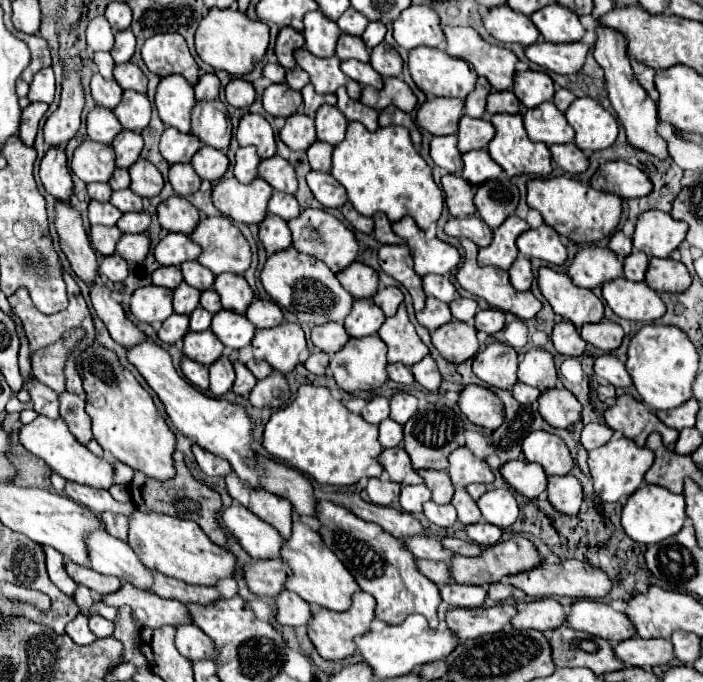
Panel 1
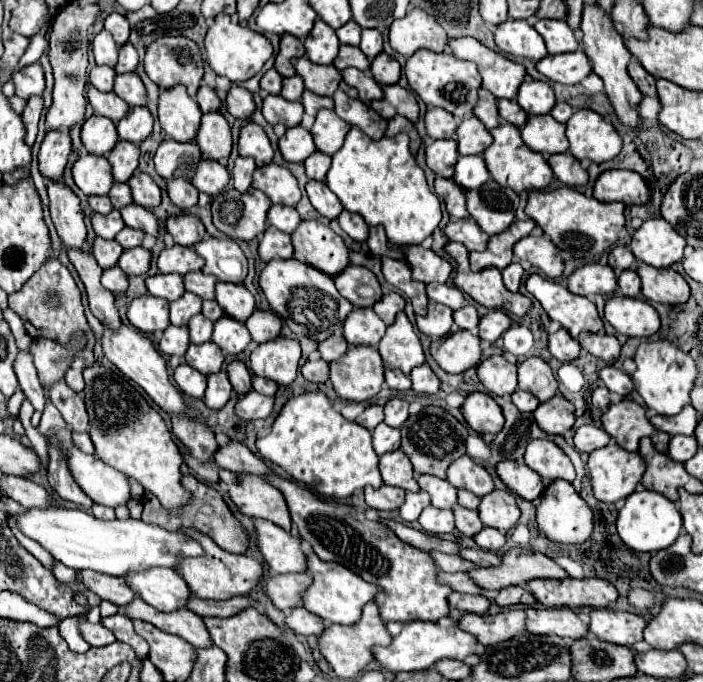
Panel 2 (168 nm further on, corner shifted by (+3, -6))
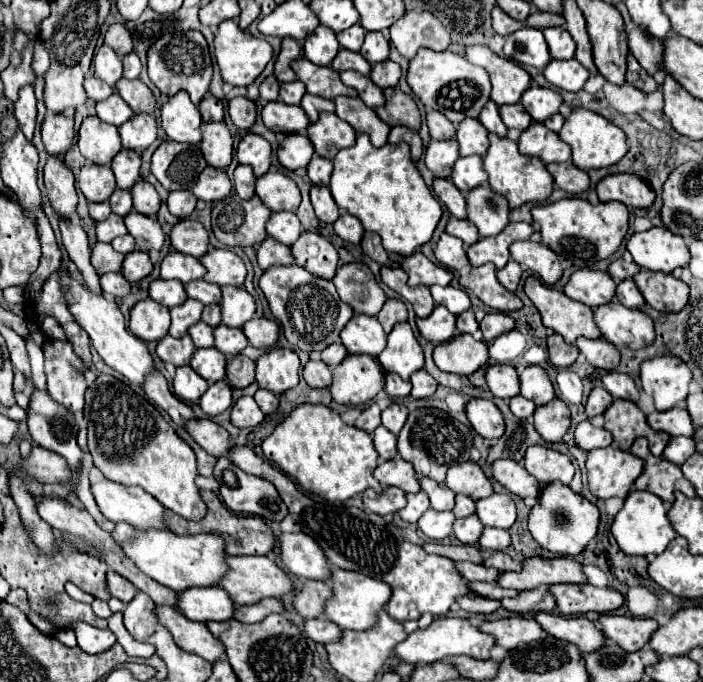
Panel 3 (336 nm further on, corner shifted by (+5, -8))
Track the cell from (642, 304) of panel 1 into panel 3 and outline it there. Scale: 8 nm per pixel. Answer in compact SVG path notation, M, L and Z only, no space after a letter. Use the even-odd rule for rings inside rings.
M609 302L593 312L593 318L601 330L601 336L613 346L629 346L639 350L655 340L653 320L633 308L625 308L619 302Z

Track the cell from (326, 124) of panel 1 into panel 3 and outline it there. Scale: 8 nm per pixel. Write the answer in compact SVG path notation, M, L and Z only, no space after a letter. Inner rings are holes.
M323 112L319 120L307 128L307 136L313 142L315 152L329 160L333 160L339 150L353 146L357 138L355 130L345 120L329 112Z

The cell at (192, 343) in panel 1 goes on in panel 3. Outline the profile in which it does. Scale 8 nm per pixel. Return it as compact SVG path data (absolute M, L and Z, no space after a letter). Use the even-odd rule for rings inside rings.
M201 348L191 358L191 368L201 374L209 384L225 380L225 356L217 348Z

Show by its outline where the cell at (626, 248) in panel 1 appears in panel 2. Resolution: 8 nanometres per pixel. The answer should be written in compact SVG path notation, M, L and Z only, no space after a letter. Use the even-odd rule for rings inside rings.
M615 246L611 252L609 252L609 266L619 274L627 268L631 268L635 262L635 256L631 254L631 250L627 246Z

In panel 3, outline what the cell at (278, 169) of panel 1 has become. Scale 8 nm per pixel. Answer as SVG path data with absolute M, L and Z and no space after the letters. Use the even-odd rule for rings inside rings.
M267 172L261 178L257 178L257 196L273 212L295 212L301 202L297 184L281 172Z

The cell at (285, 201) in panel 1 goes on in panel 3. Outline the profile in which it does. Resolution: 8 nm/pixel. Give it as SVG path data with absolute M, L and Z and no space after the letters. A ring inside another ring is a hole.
M273 212L267 222L267 232L277 242L291 246L301 236L303 230L301 230L301 224L295 212Z

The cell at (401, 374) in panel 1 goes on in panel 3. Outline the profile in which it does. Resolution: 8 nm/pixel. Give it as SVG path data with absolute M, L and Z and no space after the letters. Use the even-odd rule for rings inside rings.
M387 374L387 382L385 382L385 392L393 398L405 398L411 394L411 382L403 380L397 374Z

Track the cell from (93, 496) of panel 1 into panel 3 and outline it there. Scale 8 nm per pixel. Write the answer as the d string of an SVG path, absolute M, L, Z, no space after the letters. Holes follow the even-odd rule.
M33 390L31 396L29 396L29 408L27 408L27 426L29 426L29 434L33 436L33 442L43 446L43 448L49 448L57 454L61 454L69 468L77 474L79 470L79 464L83 460L83 452L81 448L77 446L77 422L75 422L75 416L73 412L69 412L67 408L61 408L61 404L57 404L45 390Z

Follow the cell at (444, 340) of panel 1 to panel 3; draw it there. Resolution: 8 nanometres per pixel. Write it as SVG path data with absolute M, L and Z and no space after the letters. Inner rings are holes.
M459 334L445 344L439 344L433 352L433 360L439 370L453 374L473 374L487 364L487 344L475 340L471 334Z

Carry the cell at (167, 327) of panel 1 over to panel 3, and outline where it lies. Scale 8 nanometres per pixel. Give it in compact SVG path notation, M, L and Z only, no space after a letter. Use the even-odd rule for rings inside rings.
M167 334L157 344L157 356L163 362L171 362L175 366L189 364L193 352L195 352L195 344L193 344L193 340L191 340L189 334L185 334L183 338L173 338L173 336Z

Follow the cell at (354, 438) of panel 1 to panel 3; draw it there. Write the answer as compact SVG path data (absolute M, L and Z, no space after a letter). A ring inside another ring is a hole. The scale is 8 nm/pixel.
M301 404L297 406L275 430L269 438L261 444L263 454L269 462L273 462L281 472L285 472L295 484L299 484L305 492L317 494L329 502L345 502L355 494L365 492L367 488L373 488L375 492L383 492L381 484L373 478L373 470L377 468L377 452L373 448L371 434L365 434L365 430L359 430L355 426L345 424L337 412L329 410L323 404Z

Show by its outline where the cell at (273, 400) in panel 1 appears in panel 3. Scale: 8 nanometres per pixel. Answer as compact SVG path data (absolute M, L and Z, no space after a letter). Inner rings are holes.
M243 396L235 402L231 408L231 424L237 428L247 428L247 426L257 426L263 420L263 412L259 410L257 402L253 396Z

